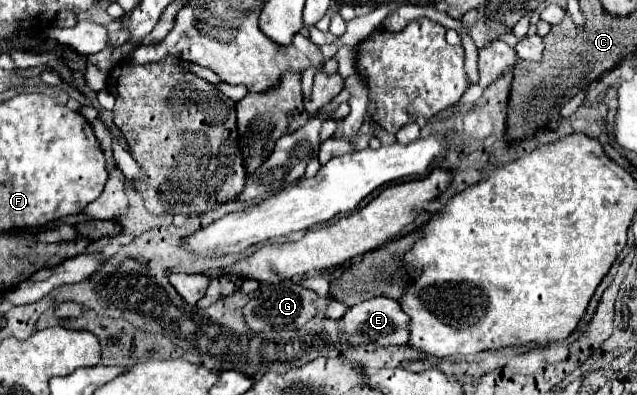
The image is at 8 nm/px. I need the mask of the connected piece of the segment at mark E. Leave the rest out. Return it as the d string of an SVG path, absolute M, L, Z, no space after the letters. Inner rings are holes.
M371 298L367 302L361 302L357 306L351 306L347 314L339 320L341 328L347 336L347 344L359 346L359 344L379 344L379 346L389 346L389 344L407 344L409 338L409 318L403 314L401 306L397 300L391 298Z

